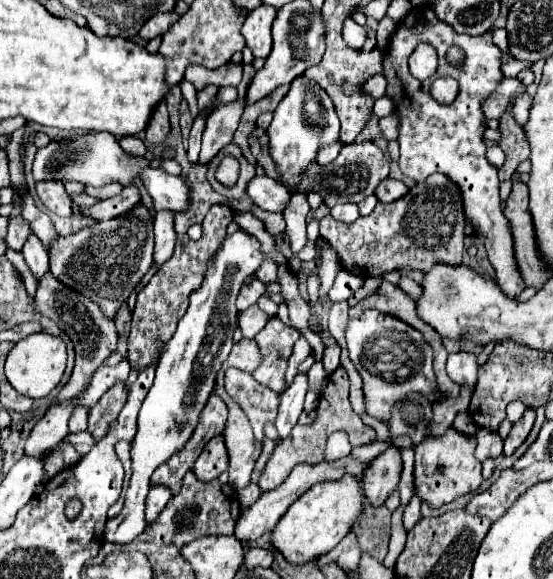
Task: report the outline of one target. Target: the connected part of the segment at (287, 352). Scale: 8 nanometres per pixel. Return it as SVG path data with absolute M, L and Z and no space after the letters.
M272 318L256 336L262 354L262 364L256 368L256 380L274 392L285 390L285 372L296 338L300 338L300 334L290 326L282 326L280 318Z

